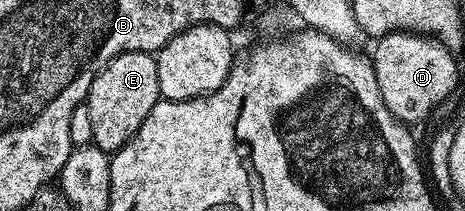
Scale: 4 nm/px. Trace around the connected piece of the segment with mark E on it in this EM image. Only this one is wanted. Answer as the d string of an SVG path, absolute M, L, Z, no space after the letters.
M119 53L96 76L94 83L90 83L86 104L93 132L91 144L103 153L117 153L136 134L138 127L142 127L146 115L154 111L161 99L155 56L151 53Z

